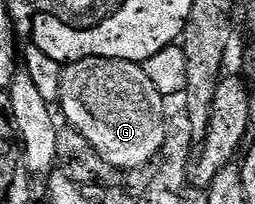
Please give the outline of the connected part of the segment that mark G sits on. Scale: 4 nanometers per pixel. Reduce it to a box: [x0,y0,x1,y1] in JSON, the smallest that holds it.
[58,57,165,171]

